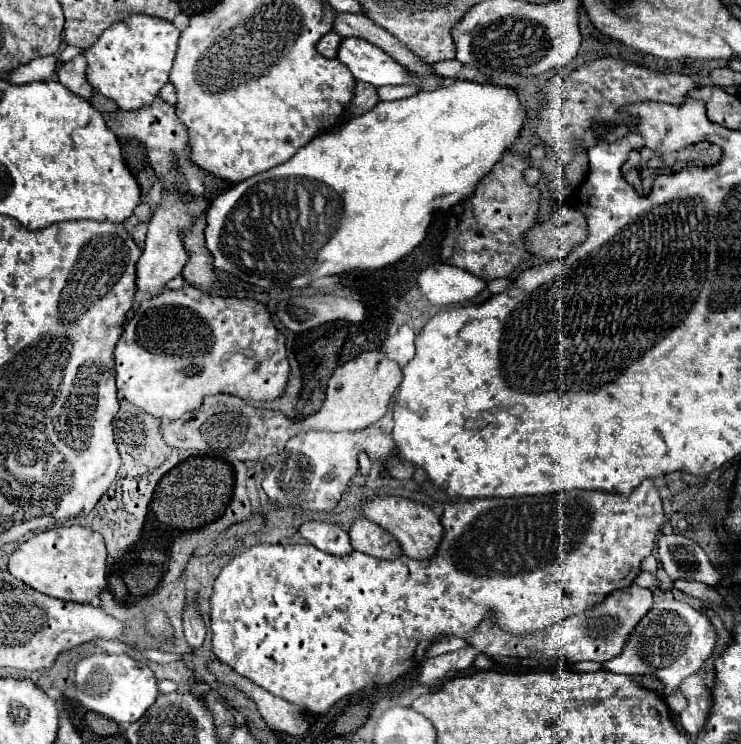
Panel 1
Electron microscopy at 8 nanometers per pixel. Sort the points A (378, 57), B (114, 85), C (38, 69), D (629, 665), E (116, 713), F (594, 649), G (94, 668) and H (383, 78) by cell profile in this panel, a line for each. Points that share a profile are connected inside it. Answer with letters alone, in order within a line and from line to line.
A H
B
C
D
E G
F

